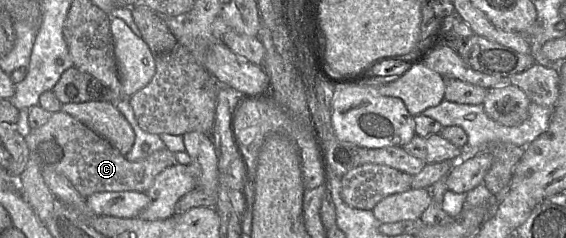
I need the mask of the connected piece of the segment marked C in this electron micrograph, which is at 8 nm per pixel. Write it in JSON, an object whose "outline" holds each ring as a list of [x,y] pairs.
{"outline":[[[63,111],[52,113],[47,123],[31,129],[25,142],[29,158],[36,162],[40,171],[49,170],[64,175],[84,198],[107,191],[147,192],[160,172],[176,164],[176,154],[167,147],[131,162],[109,141]]]}

